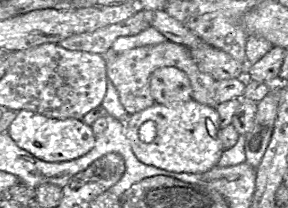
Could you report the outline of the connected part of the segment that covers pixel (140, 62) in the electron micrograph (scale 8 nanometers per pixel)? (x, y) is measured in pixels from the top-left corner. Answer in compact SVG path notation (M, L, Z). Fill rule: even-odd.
M166 40L160 44L137 47L106 57L107 78L116 88L119 101L129 115L138 113L155 104L150 92L150 76L161 67L175 67L183 71L190 81L192 99L212 108L217 107L215 79L200 71L191 57L189 48Z

